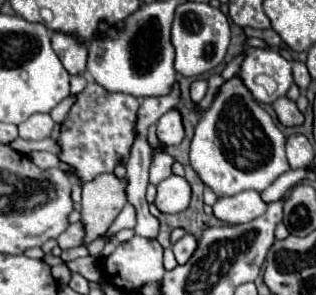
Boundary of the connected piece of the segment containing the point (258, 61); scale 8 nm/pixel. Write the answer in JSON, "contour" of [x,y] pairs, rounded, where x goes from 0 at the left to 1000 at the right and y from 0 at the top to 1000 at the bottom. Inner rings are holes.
{"contour":[[[772,163],[772,203],[753,237],[753,264],[772,278],[772,292],[797,312],[797,325],[829,353],[861,353],[867,332],[886,332],[911,312],[924,285],[924,224],[911,203],[899,203],[880,176],[835,169],[835,163]]]}

